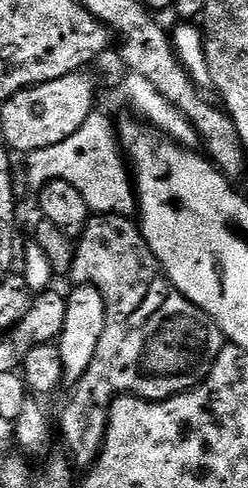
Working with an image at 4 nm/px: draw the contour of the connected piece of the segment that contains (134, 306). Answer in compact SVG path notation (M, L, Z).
M94 214L89 222L86 223L85 231L76 240L75 246L77 256L73 262L72 282L77 285L88 285L99 289L99 293L103 297L105 308L107 309L107 325L103 329L103 337L99 337L99 349L95 349L95 361L91 363L91 369L87 371L80 382L72 388L73 399L67 400L65 408L61 411L61 435L65 438L66 445L69 446L69 452L67 452L68 458L78 468L81 466L82 469L88 469L93 466L94 461L97 460L97 455L101 451L101 443L105 439L105 430L109 424L109 408L112 407L113 400L118 395L136 395L138 399L160 401L169 399L173 395L182 395L183 392L189 391L193 387L198 387L211 373L211 369L215 365L219 353L227 345L227 340L223 332L219 329L219 325L206 311L199 309L188 297L183 293L179 293L179 289L169 280L169 276L165 274L161 263L155 257L155 253L149 248L145 238L141 236L140 226L132 218L124 215Z

